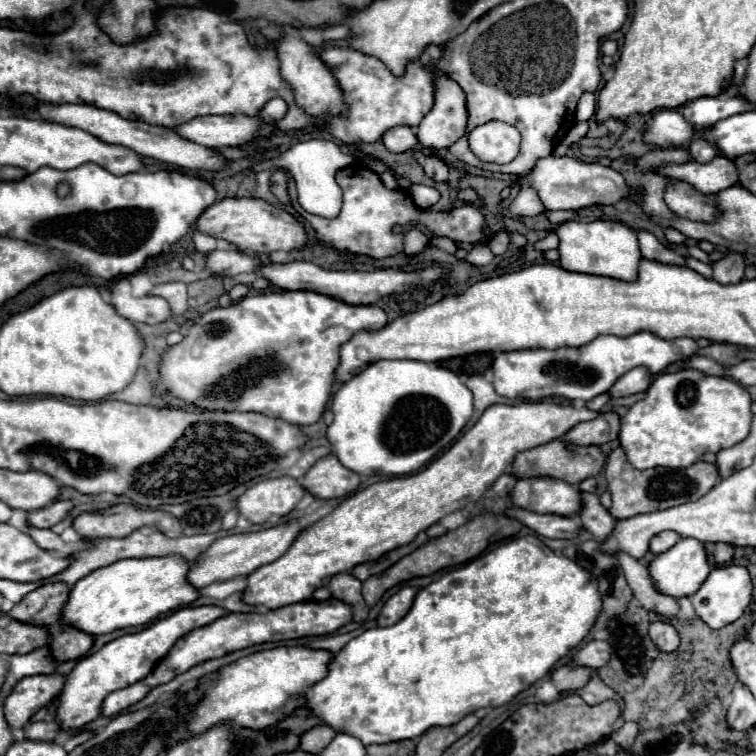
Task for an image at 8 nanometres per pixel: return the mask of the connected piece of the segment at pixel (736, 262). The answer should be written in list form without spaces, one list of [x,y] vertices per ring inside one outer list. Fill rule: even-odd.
[[[728,253],[728,257],[714,263],[714,281],[722,285],[740,283],[744,277],[744,255]]]

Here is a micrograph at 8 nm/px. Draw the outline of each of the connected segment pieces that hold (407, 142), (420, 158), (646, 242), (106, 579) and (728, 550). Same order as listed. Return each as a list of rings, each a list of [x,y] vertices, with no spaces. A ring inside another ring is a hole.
[[[392,127],[382,135],[382,141],[384,141],[386,149],[392,153],[404,153],[418,143],[418,139],[410,127]]]
[[[417,151],[413,155],[414,159],[423,167],[424,172],[428,177],[442,183],[448,179],[448,167],[442,159],[438,159],[434,155],[424,155]],[[424,161],[424,164],[422,164]]]
[[[636,229],[636,237],[640,243],[640,251],[644,259],[652,259],[652,261],[660,261],[666,265],[678,265],[678,267],[686,267],[686,261],[680,253],[668,249],[666,245],[662,245],[650,231],[644,229]]]
[[[152,557],[152,559],[122,559],[108,567],[92,571],[80,579],[62,607],[62,623],[72,625],[86,635],[98,637],[116,629],[140,627],[152,623],[158,615],[190,605],[200,591],[186,583],[188,563],[182,557]]]
[[[718,541],[716,549],[714,549],[714,555],[712,555],[714,563],[716,565],[726,565],[726,563],[732,561],[732,557],[734,557],[734,547],[730,543],[720,543]]]

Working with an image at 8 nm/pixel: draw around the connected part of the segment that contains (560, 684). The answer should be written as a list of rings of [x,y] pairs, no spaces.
[[[564,665],[564,667],[558,667],[556,671],[552,671],[550,681],[554,683],[554,687],[558,691],[576,691],[586,685],[590,675],[592,675],[592,669],[588,669],[588,667]]]

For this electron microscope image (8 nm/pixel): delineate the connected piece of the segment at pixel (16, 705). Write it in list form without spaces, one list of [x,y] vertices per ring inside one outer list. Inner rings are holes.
[[[34,675],[22,679],[4,701],[4,717],[8,727],[22,729],[38,709],[60,693],[62,683],[62,675]]]

